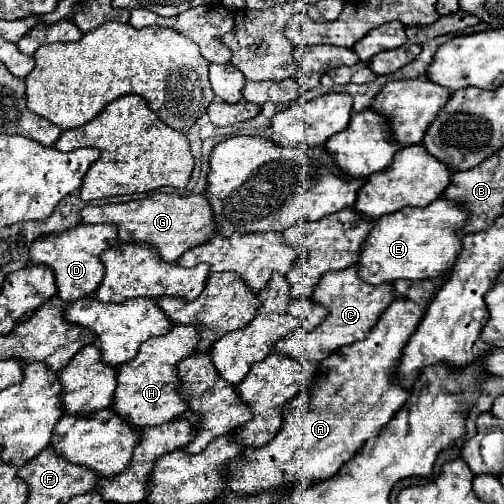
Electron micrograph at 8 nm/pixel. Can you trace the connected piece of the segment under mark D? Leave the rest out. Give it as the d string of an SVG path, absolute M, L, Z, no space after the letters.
M79 224L63 234L51 234L35 240L29 248L33 264L45 264L53 268L57 282L57 296L65 302L73 302L93 294L105 274L99 254L117 242L117 226L113 224Z

